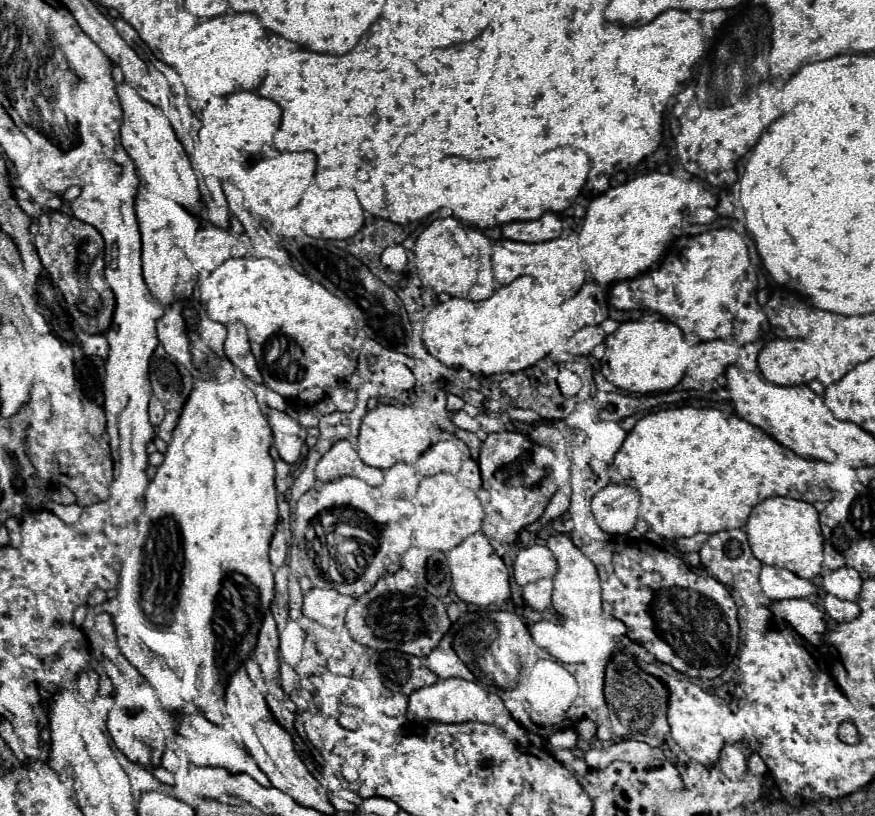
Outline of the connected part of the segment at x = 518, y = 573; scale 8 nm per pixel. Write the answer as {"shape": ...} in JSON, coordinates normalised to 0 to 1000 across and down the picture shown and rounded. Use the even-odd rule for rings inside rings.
{"shape":[[[608,667],[594,674],[587,686],[587,711],[592,718],[601,718],[603,713],[613,713],[617,708],[631,708],[633,701],[633,679],[619,667]]]}

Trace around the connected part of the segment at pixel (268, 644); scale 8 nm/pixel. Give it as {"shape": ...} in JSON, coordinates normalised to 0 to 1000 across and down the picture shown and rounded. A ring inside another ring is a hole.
{"shape":[[[311,750],[302,755],[290,801],[293,801],[293,811],[299,819],[302,831],[315,831],[318,828],[318,767]]]}

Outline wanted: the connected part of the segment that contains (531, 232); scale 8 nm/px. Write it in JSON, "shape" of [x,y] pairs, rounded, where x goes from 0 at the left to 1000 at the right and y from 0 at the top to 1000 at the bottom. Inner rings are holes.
{"shape":[[[624,260],[613,270],[585,270],[574,275],[574,284],[585,294],[629,294],[642,287],[642,272],[635,260]]]}

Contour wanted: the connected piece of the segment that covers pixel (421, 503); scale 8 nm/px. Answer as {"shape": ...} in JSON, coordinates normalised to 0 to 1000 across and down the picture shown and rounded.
{"shape":[[[503,578],[485,583],[480,598],[473,608],[473,657],[471,669],[494,672],[494,674],[514,674],[526,667],[533,657],[544,654],[553,640],[553,623],[544,610],[542,600],[535,600],[526,588],[514,578]]]}

